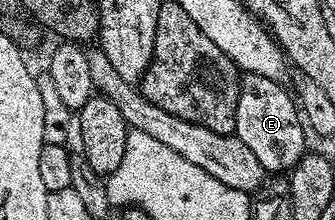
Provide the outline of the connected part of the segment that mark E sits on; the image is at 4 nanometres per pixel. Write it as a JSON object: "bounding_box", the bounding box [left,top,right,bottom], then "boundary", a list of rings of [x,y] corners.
{"bounding_box":[234,73,306,172],"boundary":[[[245,73],[240,80],[240,95],[236,109],[234,134],[250,147],[266,172],[291,171],[306,153],[304,147],[305,123],[298,109],[297,99],[283,90],[281,83],[266,76]]]}

